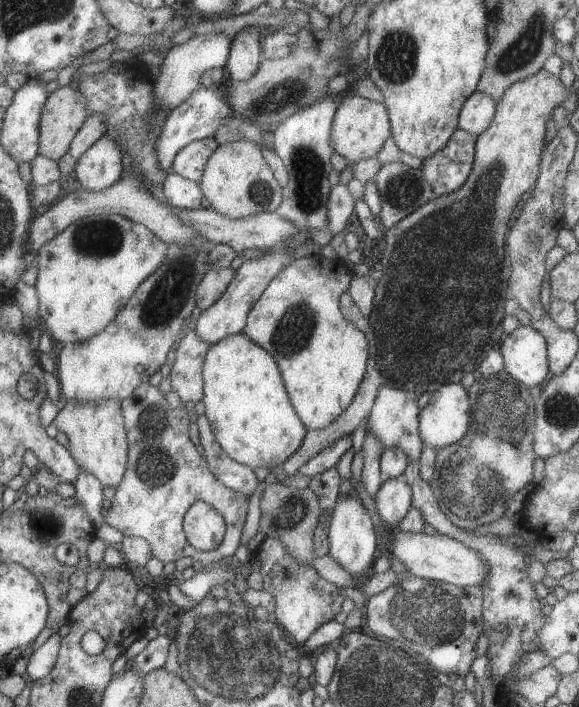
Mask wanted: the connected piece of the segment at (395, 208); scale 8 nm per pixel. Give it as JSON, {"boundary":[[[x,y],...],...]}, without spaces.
{"boundary":[[[402,161],[382,164],[373,181],[379,190],[381,200],[379,221],[384,230],[391,229],[399,220],[436,197],[430,183],[424,178],[423,170],[409,167]]]}

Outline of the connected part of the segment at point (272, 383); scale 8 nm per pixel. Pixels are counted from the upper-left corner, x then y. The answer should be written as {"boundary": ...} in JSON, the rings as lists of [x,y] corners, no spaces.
{"boundary":[[[243,332],[209,345],[201,374],[205,415],[226,454],[255,469],[284,464],[300,447],[307,428],[296,414],[273,356]]]}

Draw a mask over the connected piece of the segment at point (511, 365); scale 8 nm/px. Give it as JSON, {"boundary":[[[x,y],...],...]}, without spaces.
{"boundary":[[[530,325],[503,336],[496,346],[503,354],[505,370],[524,386],[543,386],[551,376],[546,339]]]}

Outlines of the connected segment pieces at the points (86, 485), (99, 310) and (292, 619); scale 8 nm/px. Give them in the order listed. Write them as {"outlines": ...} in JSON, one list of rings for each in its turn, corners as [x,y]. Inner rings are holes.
{"outlines":[[[[81,470],[73,482],[75,486],[75,496],[84,505],[90,520],[98,528],[103,525],[104,512],[102,507],[103,484],[92,473]]],[[[108,213],[75,220],[42,246],[32,258],[39,267],[35,282],[38,313],[44,322],[43,328],[56,345],[82,342],[102,332],[116,318],[118,311],[124,308],[140,283],[160,266],[167,255],[168,245],[143,224]]],[[[266,537],[260,546],[252,551],[251,558],[260,565],[263,590],[275,598],[273,619],[300,647],[321,624],[334,619],[336,614],[342,611],[342,602],[346,597],[340,588],[320,576],[312,563],[300,564],[288,556],[286,548],[279,540]]]]}

